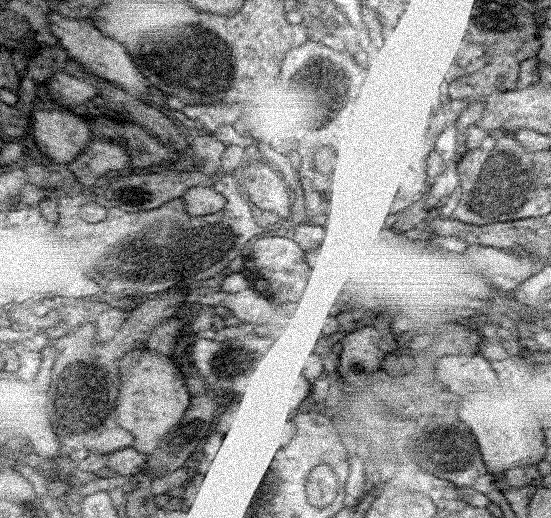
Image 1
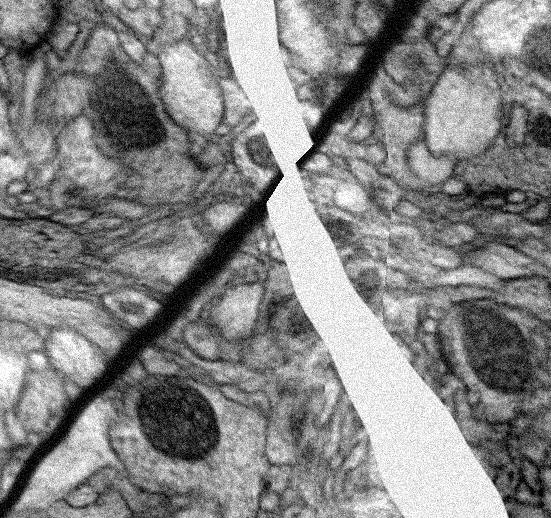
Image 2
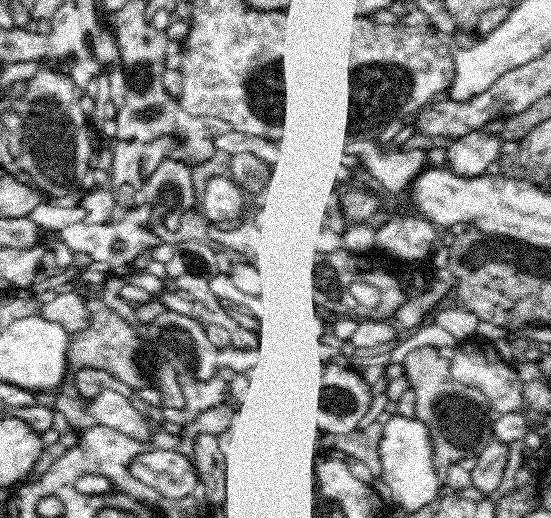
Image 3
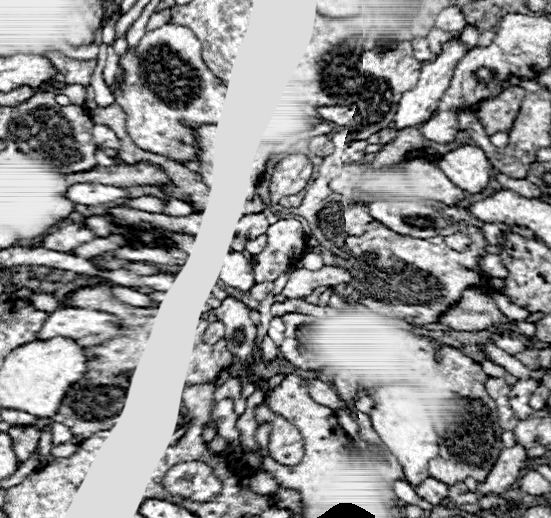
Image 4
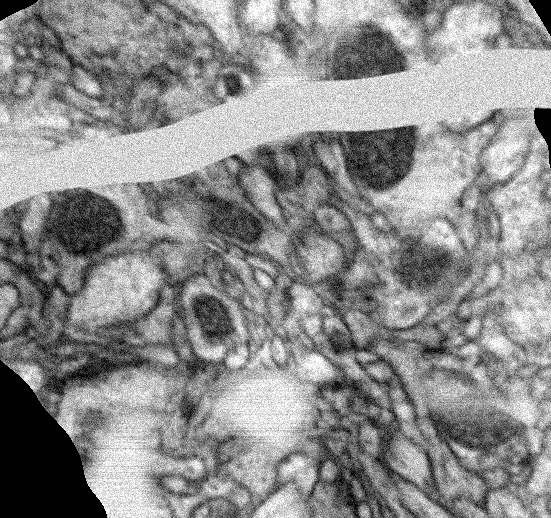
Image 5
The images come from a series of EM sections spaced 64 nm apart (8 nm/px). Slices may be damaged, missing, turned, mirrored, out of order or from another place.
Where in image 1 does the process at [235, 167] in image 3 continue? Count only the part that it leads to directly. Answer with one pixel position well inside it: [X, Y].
[233, 157]

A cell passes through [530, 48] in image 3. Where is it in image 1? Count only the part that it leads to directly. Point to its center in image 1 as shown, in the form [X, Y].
[102, 56]

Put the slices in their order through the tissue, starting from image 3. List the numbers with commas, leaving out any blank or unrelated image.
3, 2, 5, 4, 1

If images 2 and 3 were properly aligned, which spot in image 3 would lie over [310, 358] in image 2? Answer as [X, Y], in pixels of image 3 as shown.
[154, 164]

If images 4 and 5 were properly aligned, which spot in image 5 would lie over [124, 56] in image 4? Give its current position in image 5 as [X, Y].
[471, 289]

